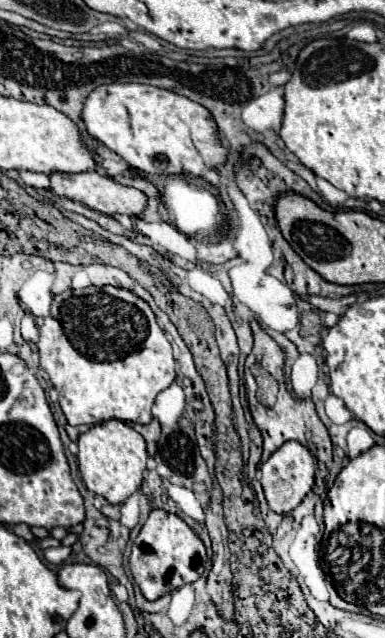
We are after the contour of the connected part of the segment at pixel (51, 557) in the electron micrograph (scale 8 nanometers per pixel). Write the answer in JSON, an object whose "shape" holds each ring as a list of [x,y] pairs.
{"shape":[[[67,546],[47,548],[47,550],[43,552],[45,560],[47,560],[47,562],[51,562],[51,564],[63,564],[63,562],[67,560],[67,556],[69,556],[69,554],[71,554],[71,548],[67,548]]]}

